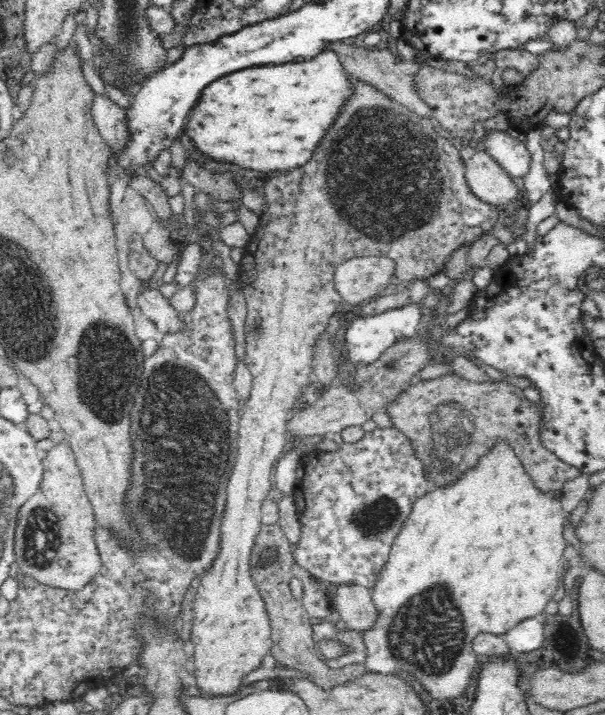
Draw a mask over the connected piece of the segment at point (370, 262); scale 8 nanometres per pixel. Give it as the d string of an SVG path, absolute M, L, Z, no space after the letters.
M362 256L345 260L334 267L332 280L334 290L346 304L347 308L352 308L364 300L372 300L378 297L380 290L388 287L392 282L390 274L393 273L393 262L384 256Z

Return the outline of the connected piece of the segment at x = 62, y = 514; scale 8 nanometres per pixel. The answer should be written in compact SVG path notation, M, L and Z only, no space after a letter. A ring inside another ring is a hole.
M68 442L54 445L44 453L42 462L44 472L38 492L18 512L18 528L16 528L16 542L14 542L16 564L22 566L22 570L26 574L34 576L39 583L61 589L80 589L102 568L98 552L96 552L96 544L94 544L92 506L90 506L84 486L82 486L82 476L80 476L80 468L78 468L76 456L74 456L74 449ZM54 516L60 518L60 542L62 542L60 546L58 546L58 524L56 524L58 518L54 518Z

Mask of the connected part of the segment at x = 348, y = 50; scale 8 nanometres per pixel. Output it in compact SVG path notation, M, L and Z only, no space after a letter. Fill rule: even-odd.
M344 39L336 42L324 42L324 51L331 51L338 56L342 66L352 80L362 81L364 85L378 89L384 96L395 100L403 108L409 109L418 117L431 118L431 108L418 97L418 93L412 87L414 81L412 81L411 74L420 66L420 63L414 61L409 63L396 62L396 58L390 50L371 49L364 46L359 40L349 41ZM407 71L409 71L410 80Z

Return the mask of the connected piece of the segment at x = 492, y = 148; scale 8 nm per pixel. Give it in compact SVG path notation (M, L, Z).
M482 130L480 144L510 176L523 177L531 166L531 154L526 142L517 140L504 130Z

